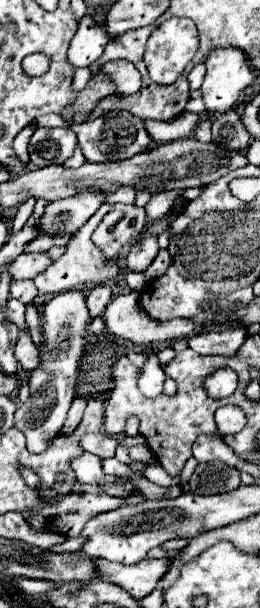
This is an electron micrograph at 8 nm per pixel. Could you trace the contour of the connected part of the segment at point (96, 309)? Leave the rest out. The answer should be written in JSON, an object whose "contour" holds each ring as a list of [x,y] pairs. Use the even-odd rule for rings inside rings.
{"contour":[[[97,285],[97,287],[93,287],[89,291],[89,295],[87,295],[87,309],[89,309],[91,319],[95,319],[97,315],[101,315],[105,311],[107,303],[111,301],[111,295],[113,295],[113,291],[111,291],[109,285]]]}

